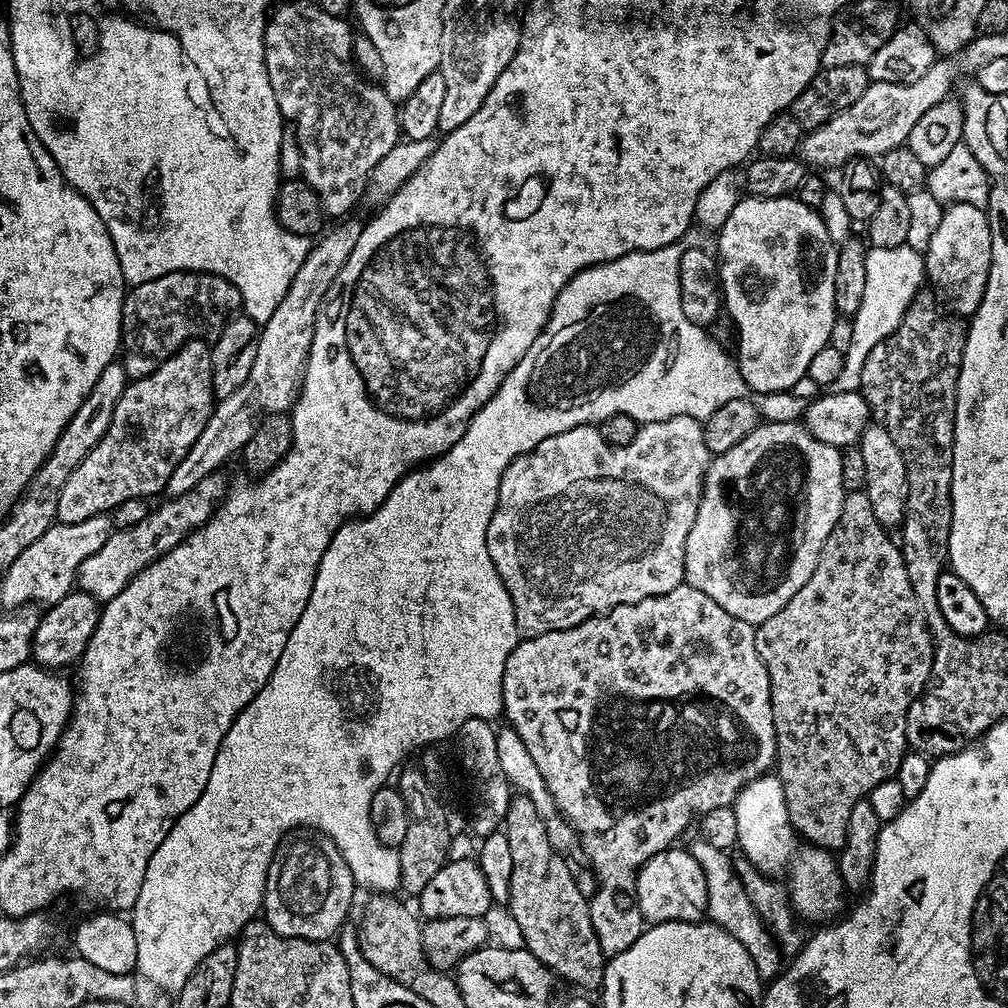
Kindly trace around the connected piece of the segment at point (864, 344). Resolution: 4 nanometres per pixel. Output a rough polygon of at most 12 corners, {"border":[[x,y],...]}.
{"border":[[911,246],[866,251],[866,291],[831,391],[862,366],[926,284]]}

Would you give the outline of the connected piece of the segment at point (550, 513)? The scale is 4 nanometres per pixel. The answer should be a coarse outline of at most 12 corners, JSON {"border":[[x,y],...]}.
{"border":[[666,418],[517,456],[486,530],[521,637],[685,583],[710,453]]}

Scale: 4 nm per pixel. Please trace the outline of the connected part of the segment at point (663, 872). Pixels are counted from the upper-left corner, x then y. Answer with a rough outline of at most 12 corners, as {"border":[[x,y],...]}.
{"border":[[687,847],[636,873],[649,925],[705,919],[706,880]]}

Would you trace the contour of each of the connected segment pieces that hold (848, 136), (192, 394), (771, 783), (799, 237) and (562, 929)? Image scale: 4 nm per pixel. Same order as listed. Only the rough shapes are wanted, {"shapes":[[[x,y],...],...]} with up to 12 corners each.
{"shapes":[[[948,60],[909,84],[869,83],[854,106],[803,133],[812,170],[907,145],[953,95]],[[186,342],[124,387],[66,478],[59,523],[167,489],[214,407]],[[779,775],[731,807],[739,855],[773,878],[804,922],[839,917],[833,853],[802,842]],[[795,195],[718,229],[735,367],[784,392],[828,346],[833,244]],[[528,796],[502,821],[506,906],[555,977],[597,991],[607,959]]]}

